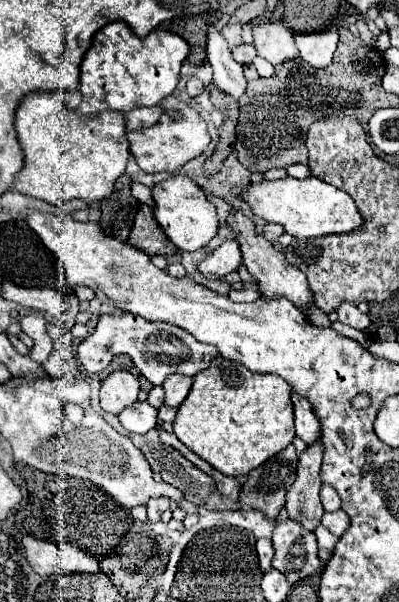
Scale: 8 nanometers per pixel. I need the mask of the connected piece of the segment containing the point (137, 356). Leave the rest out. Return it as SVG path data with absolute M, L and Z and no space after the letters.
M124 313L120 317L102 315L96 325L96 331L78 345L78 359L88 373L100 373L102 369L108 367L114 355L118 355L118 353L130 355L134 365L138 367L138 371L152 385L162 385L164 379L172 373L182 373L182 375L194 377L202 369L208 369L212 359L218 357L218 349L214 345L196 341L188 331L184 331L176 325L152 323L152 321L146 321L132 313Z

